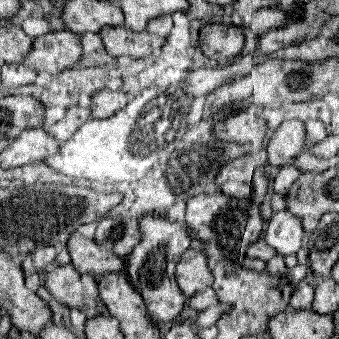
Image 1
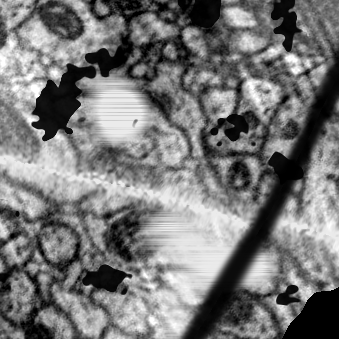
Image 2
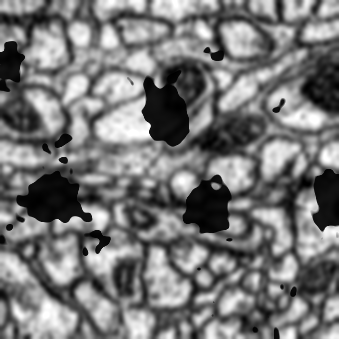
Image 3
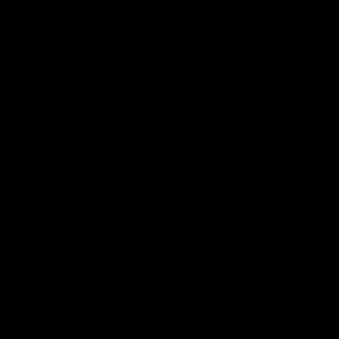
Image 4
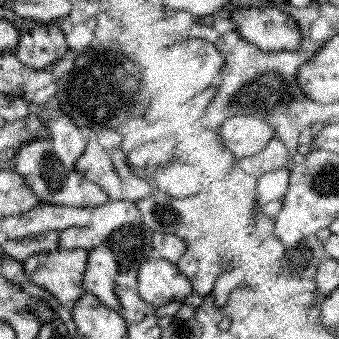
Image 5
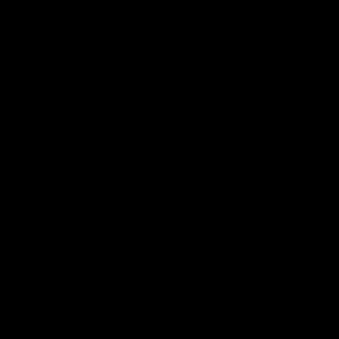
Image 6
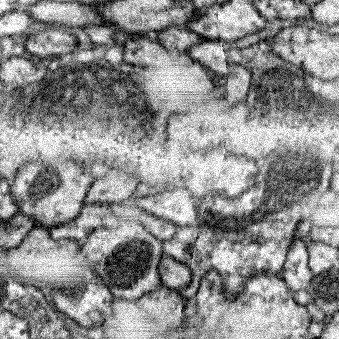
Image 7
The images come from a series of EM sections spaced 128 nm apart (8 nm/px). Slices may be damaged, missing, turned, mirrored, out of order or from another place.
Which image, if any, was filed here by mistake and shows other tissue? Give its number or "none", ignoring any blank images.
none

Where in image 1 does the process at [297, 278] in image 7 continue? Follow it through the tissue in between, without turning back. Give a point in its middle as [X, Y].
[285, 233]

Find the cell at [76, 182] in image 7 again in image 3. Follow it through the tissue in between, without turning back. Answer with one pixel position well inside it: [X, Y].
[26, 115]

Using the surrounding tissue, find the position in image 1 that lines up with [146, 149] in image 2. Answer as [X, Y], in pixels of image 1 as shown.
[213, 190]

